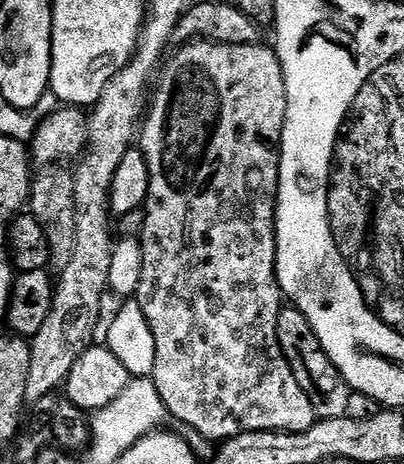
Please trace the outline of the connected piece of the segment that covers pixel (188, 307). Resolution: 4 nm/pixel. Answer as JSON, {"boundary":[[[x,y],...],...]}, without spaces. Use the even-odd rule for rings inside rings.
{"boundary":[[[201,39],[195,43],[195,51],[189,51],[189,53],[183,52],[183,57],[187,55],[197,55],[199,53],[199,83],[209,83],[209,89],[217,87],[217,95],[219,95],[219,105],[211,105],[211,113],[223,113],[223,119],[219,123],[219,133],[215,135],[209,134],[209,119],[207,119],[207,125],[199,125],[199,129],[203,130],[203,133],[195,136],[193,141],[196,145],[192,145],[188,151],[181,151],[181,158],[176,160],[177,165],[167,167],[167,159],[169,157],[157,157],[157,155],[145,155],[146,165],[149,168],[150,175],[150,187],[149,194],[146,195],[145,204],[143,206],[143,214],[145,213],[145,222],[141,225],[141,233],[139,233],[139,240],[141,242],[142,249],[142,277],[139,279],[138,289],[135,294],[136,301],[143,307],[143,315],[147,316],[148,325],[151,327],[151,331],[155,335],[155,367],[153,368],[152,381],[157,384],[157,390],[159,395],[163,399],[166,410],[170,414],[173,413],[182,421],[185,425],[190,425],[194,430],[194,434],[200,435],[210,442],[220,443],[222,441],[228,441],[231,437],[238,437],[244,433],[271,433],[274,431],[284,431],[286,433],[302,433],[307,431],[318,420],[315,411],[312,410],[310,399],[304,393],[303,389],[299,387],[299,383],[296,381],[295,374],[292,373],[292,368],[289,366],[289,361],[285,357],[285,353],[281,350],[281,344],[279,343],[279,335],[277,334],[277,324],[279,323],[279,315],[283,308],[283,294],[281,291],[281,285],[277,282],[277,195],[280,189],[280,173],[281,173],[281,139],[282,131],[285,129],[285,116],[287,115],[287,91],[286,91],[286,79],[283,75],[282,63],[277,57],[276,48],[270,47],[269,49],[264,43],[258,43],[255,45],[218,45],[209,39]]]}

